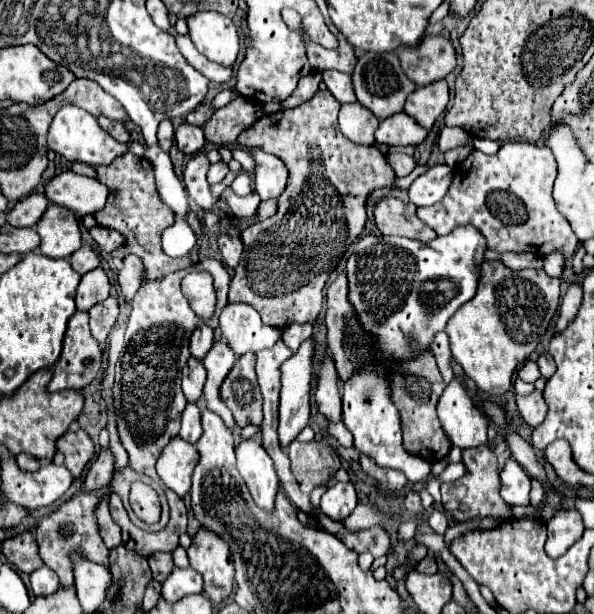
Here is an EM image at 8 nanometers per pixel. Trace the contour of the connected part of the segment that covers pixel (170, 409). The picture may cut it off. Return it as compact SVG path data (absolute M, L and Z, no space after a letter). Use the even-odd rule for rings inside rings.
M205 259L195 263L189 269L175 271L161 281L151 281L143 285L135 299L133 311L129 315L129 327L125 333L125 353L119 355L115 367L115 387L113 387L113 407L117 415L117 431L121 445L129 455L129 467L133 471L143 471L149 477L157 477L155 461L159 459L163 447L179 435L181 413L187 405L187 399L181 391L181 371L187 365L189 355L189 337L191 331L207 323L213 329L219 325L219 313L227 305L227 289L229 289L229 271L221 261ZM191 271L209 271L213 275L213 285L217 291L217 307L215 315L207 321L199 319L187 299L181 295L179 283Z

